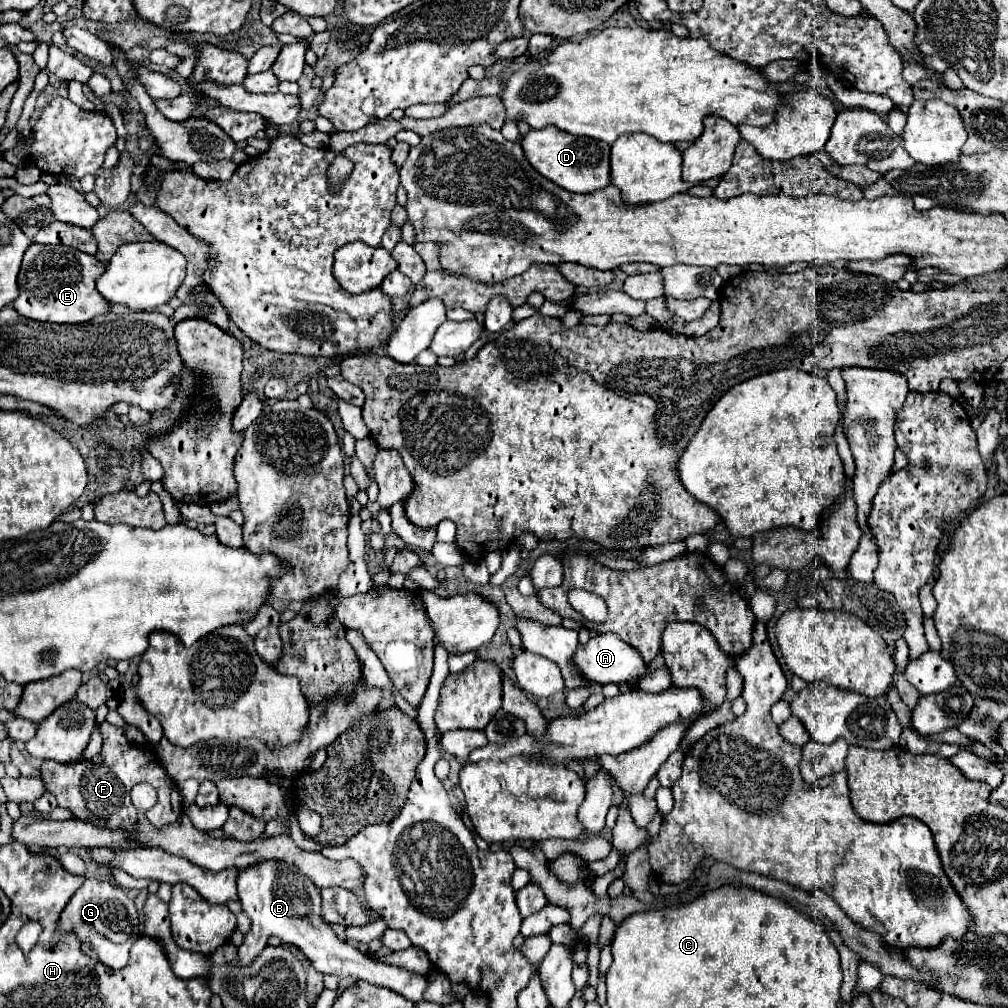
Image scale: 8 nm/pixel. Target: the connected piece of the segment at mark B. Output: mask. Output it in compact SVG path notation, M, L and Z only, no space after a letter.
M270 860L270 862L260 862L258 866L250 866L242 870L238 876L238 900L242 904L242 910L252 920L252 928L246 932L244 942L238 948L242 966L250 964L264 950L272 934L282 934L282 944L292 944L300 948L302 954L314 966L314 970L322 974L366 980L370 984L384 986L412 1002L422 1000L424 990L426 990L426 976L368 958L356 946L342 942L332 930L332 926L322 920L320 890L310 882L310 878L300 874L296 866L286 866L286 864L278 864Z

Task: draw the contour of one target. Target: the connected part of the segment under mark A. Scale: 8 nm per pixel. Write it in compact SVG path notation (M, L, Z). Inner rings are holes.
M598 634L590 638L586 644L578 644L578 650L574 652L574 666L578 666L578 674L582 674L588 682L598 684L636 682L648 670L642 656L632 646L622 642L618 634Z

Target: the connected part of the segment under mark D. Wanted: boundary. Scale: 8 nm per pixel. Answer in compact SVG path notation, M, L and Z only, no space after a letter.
M548 126L542 130L530 130L520 144L524 148L528 162L544 178L552 180L568 192L590 194L610 184L610 146L606 142L584 136L570 136L554 126Z

